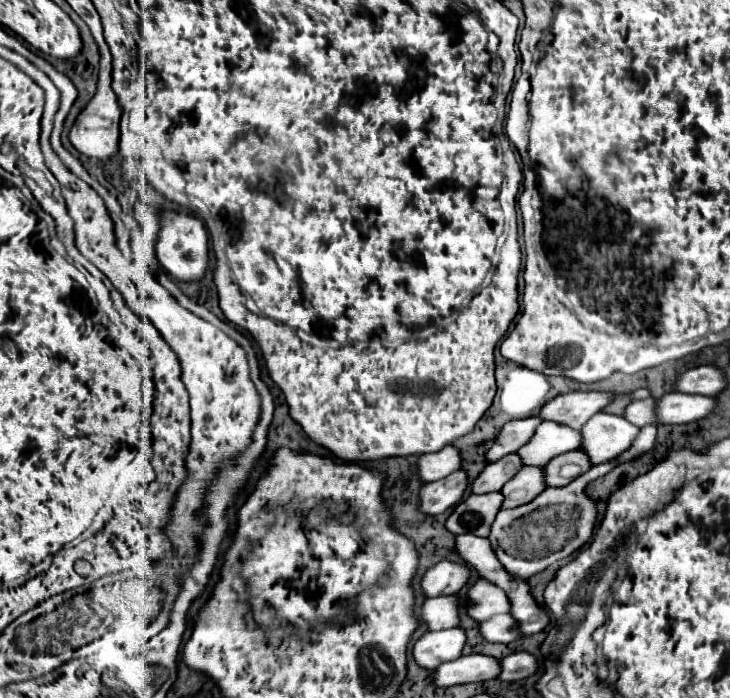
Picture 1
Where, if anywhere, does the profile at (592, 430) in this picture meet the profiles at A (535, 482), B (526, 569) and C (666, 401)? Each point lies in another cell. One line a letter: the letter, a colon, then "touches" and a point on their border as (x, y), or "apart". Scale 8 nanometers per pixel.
A: apart
B: touches (620, 453)
C: apart

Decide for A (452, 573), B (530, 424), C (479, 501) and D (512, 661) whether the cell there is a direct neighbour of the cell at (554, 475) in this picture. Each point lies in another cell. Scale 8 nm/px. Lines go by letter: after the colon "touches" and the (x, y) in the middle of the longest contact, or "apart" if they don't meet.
A: apart
B: apart
C: apart
D: apart

